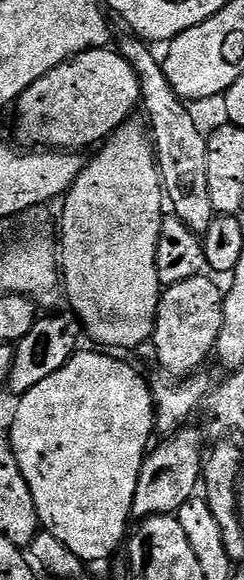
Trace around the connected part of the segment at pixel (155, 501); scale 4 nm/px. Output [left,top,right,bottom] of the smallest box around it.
[131,426,204,521]

